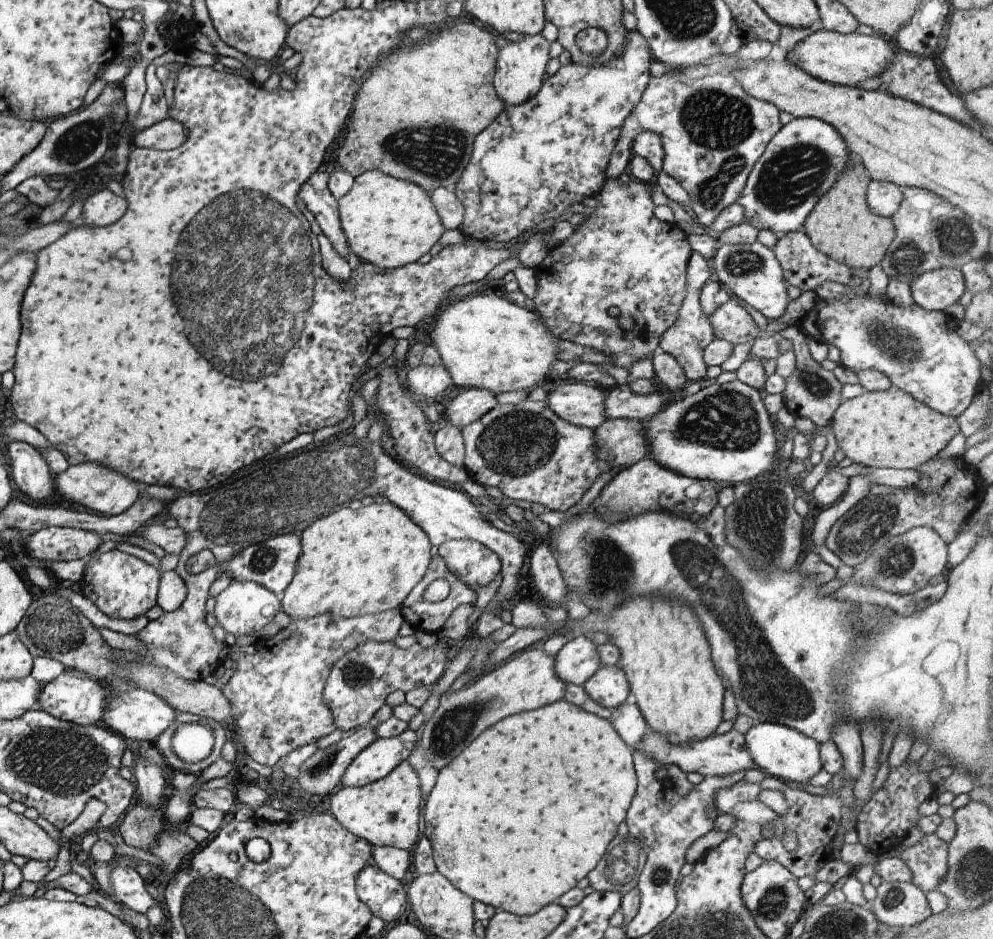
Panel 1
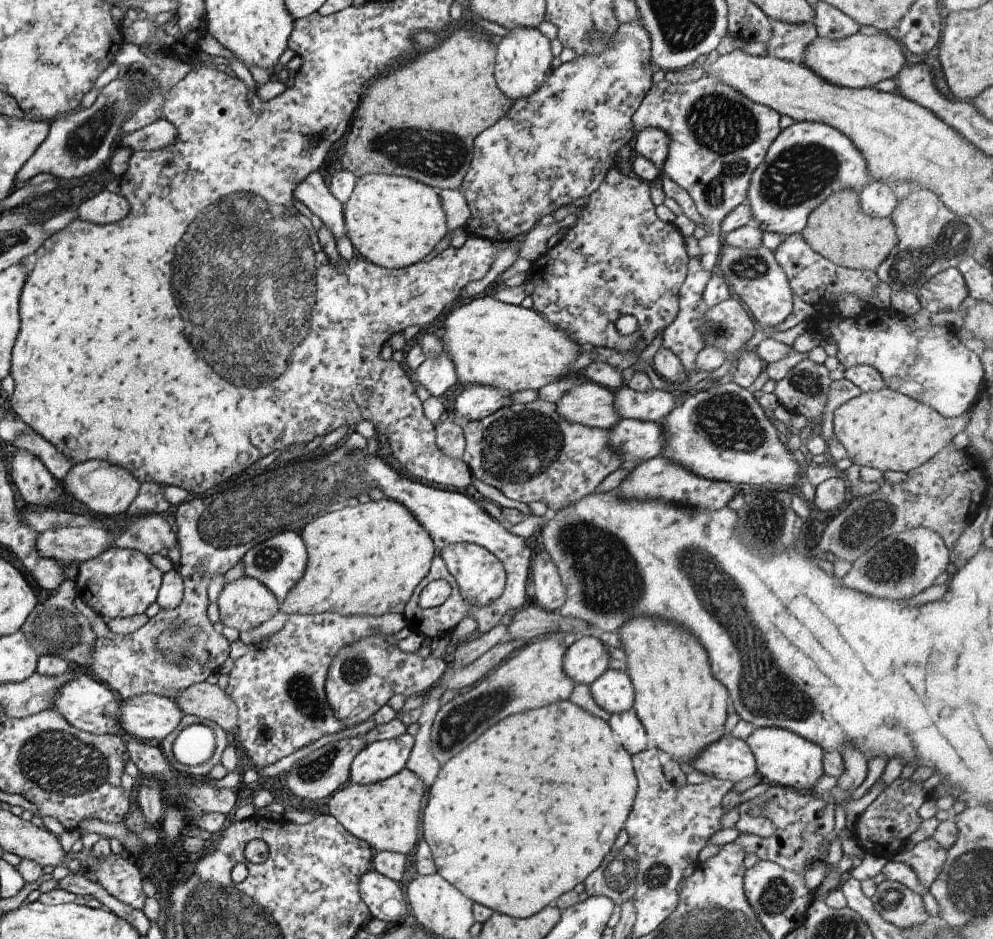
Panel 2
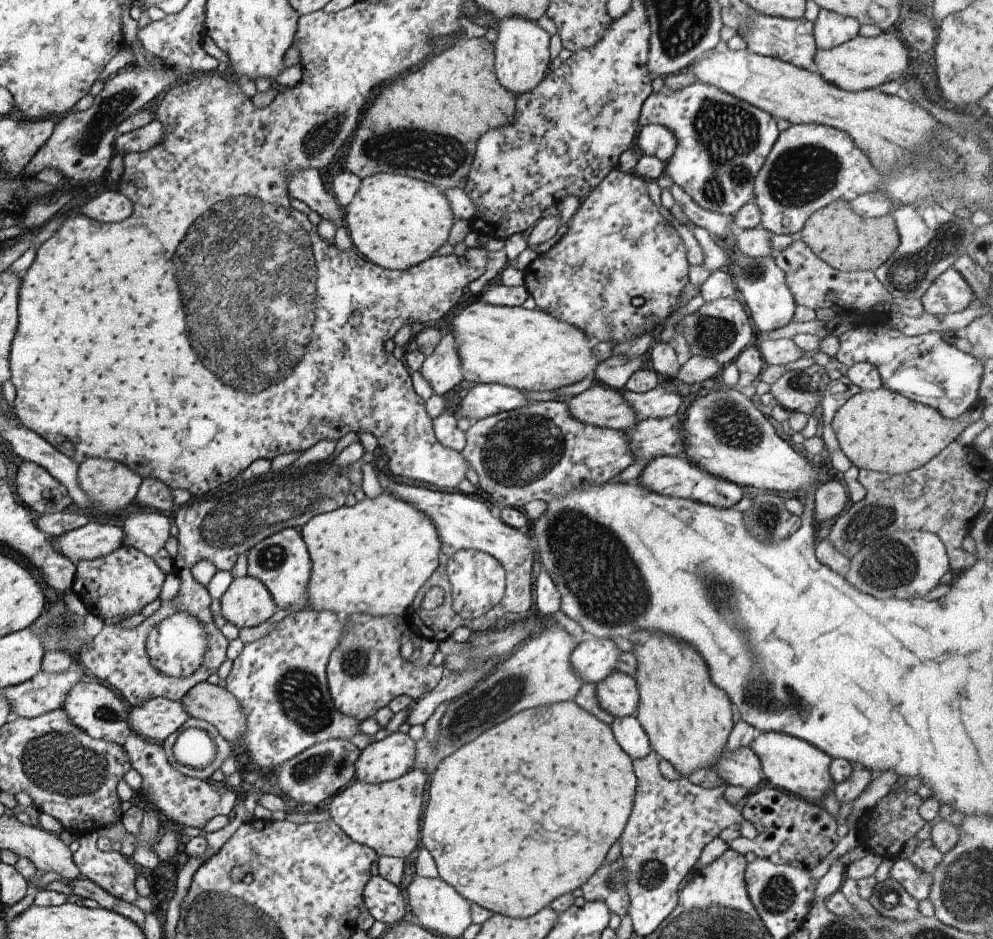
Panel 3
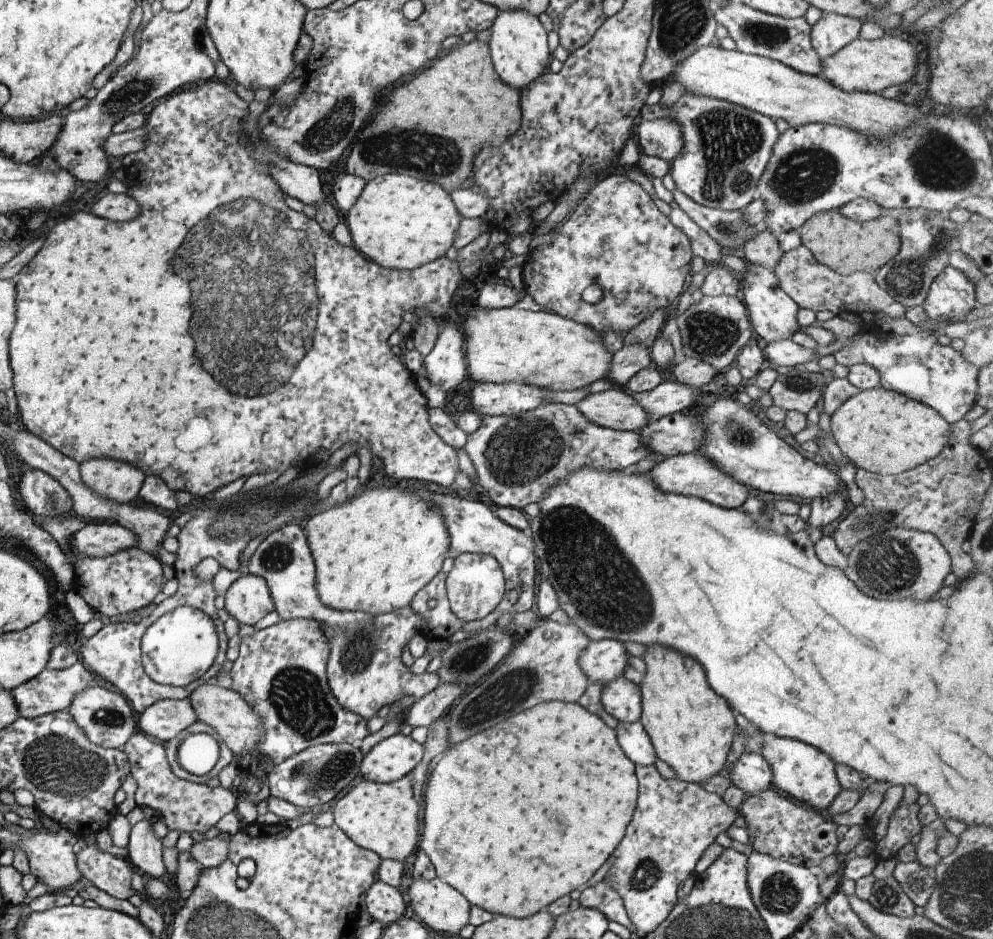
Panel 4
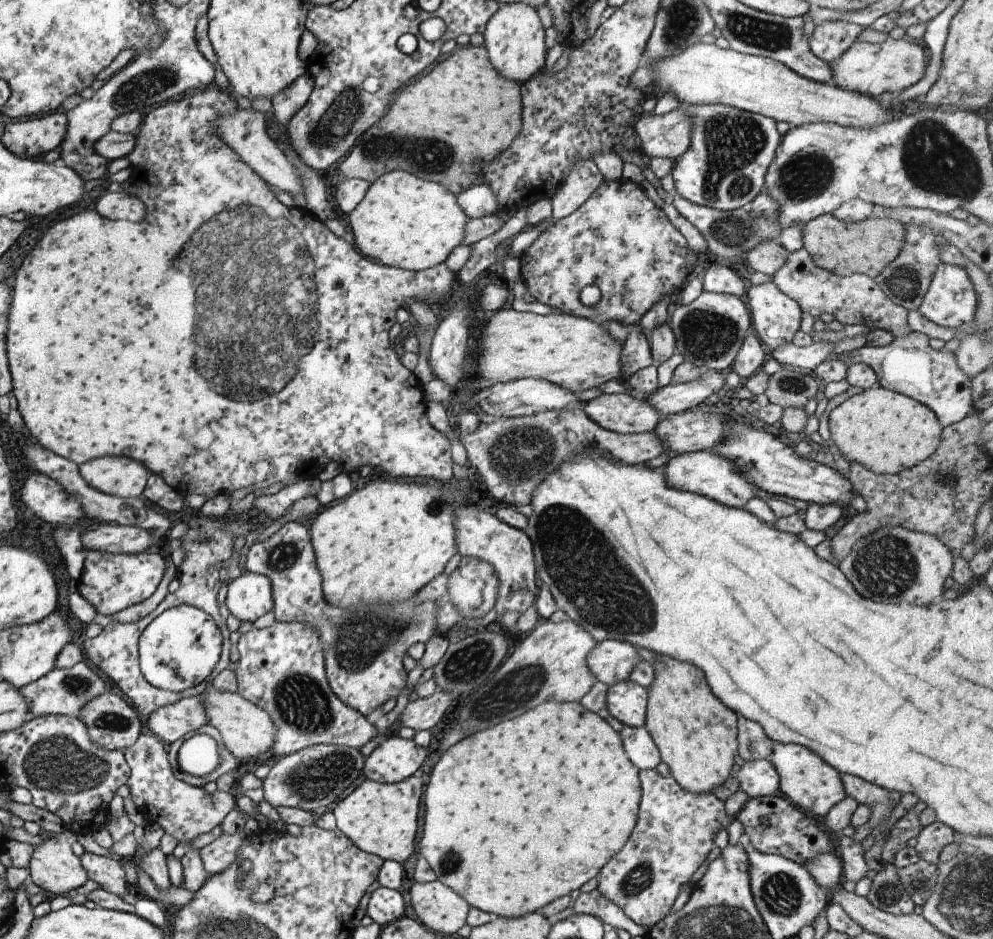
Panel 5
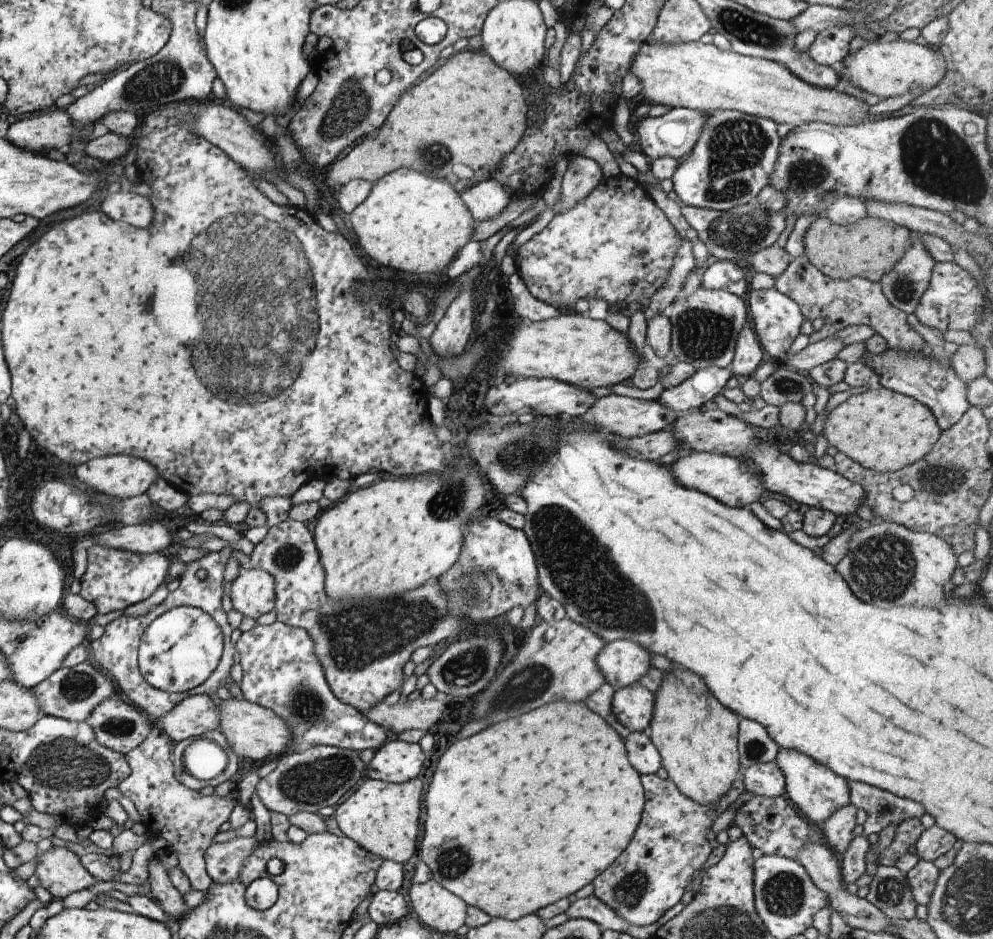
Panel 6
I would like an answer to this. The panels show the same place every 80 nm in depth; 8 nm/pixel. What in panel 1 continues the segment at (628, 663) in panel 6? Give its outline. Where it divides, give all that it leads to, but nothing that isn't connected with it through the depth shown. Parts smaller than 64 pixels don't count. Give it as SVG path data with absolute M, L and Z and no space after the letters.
M584 635L570 640L556 654L554 672L560 680L584 686L602 668L598 645Z

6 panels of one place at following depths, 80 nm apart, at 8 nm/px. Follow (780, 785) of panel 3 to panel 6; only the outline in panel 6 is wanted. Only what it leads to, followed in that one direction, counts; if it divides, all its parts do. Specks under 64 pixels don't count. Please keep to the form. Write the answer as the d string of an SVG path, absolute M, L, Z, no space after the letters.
M779 748L775 761L785 778L785 796L812 824L822 828L828 817L841 806L850 803L847 780L796 749Z

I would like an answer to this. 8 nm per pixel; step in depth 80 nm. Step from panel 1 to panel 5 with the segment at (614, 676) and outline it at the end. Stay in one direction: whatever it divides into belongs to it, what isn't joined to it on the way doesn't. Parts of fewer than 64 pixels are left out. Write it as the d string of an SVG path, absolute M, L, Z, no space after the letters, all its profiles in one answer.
M623 680L608 687L606 704L620 725L644 727L647 690L633 680Z

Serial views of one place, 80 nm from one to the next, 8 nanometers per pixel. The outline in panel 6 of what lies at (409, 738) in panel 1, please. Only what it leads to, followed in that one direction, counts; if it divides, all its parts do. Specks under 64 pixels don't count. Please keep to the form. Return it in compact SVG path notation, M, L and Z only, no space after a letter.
M399 738L385 742L366 765L370 779L389 783L403 783L421 774L422 764L428 754L418 743L409 743Z

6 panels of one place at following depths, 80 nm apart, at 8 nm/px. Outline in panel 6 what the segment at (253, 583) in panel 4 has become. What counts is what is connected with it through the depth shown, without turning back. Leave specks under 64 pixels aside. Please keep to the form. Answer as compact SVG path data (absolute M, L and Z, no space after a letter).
M260 569L241 571L231 584L230 598L236 612L257 619L275 608L274 577Z

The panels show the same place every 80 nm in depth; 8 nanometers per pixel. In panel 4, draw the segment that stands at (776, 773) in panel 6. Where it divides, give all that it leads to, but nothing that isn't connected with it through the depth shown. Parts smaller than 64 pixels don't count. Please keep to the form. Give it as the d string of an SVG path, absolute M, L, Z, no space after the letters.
M744 751L728 768L731 784L742 788L749 795L772 787L770 765L760 754Z

